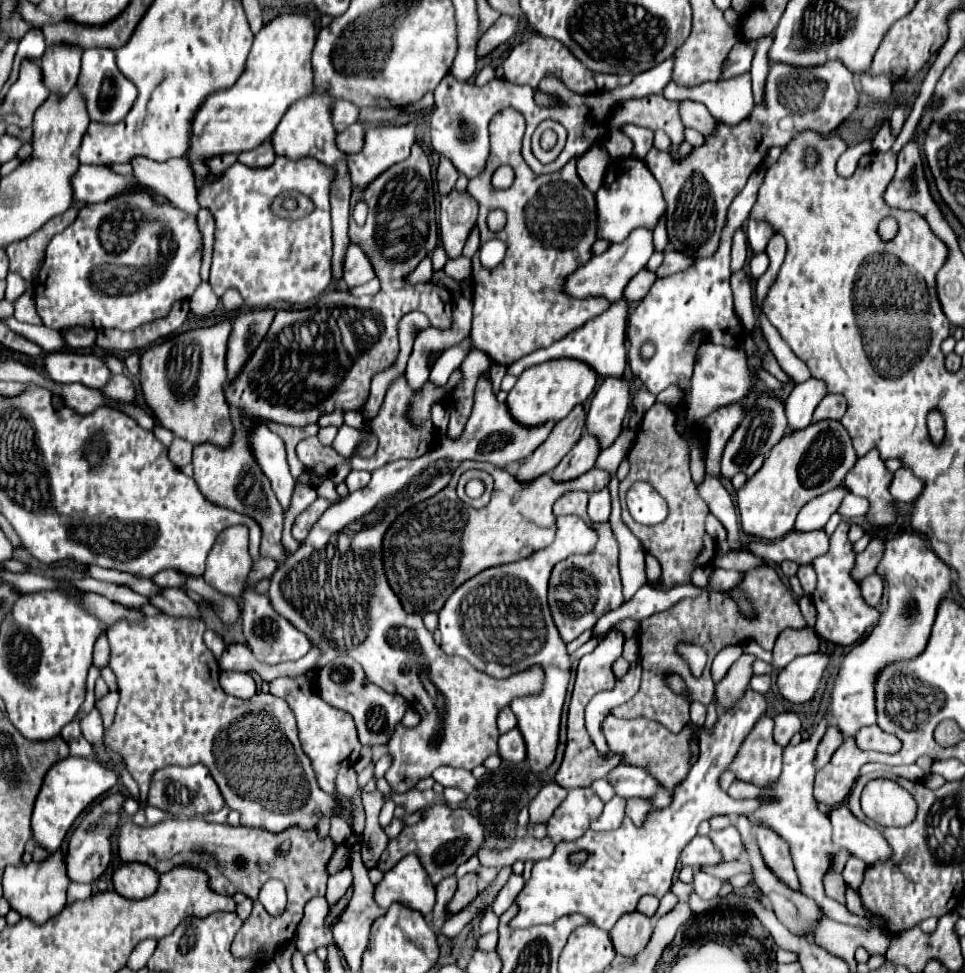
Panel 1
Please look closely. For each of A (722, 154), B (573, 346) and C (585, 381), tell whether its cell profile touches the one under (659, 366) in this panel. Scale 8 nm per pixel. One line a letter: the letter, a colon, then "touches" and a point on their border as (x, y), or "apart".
A: touches (726, 214)
B: touches (625, 334)
C: apart

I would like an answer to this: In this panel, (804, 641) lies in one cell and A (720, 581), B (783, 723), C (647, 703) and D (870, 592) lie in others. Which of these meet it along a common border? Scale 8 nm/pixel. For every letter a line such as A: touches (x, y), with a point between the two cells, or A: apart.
A: apart
B: apart
C: touches (782, 632)
D: apart

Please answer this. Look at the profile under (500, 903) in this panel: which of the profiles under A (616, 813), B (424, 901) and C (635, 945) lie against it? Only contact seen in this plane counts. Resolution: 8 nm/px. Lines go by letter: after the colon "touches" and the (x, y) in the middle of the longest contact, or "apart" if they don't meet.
A: apart
B: apart
C: apart

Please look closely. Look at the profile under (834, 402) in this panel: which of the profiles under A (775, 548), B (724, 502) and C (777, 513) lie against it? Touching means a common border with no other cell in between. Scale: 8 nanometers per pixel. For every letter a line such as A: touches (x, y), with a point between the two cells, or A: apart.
A: apart
B: apart
C: touches (826, 419)

